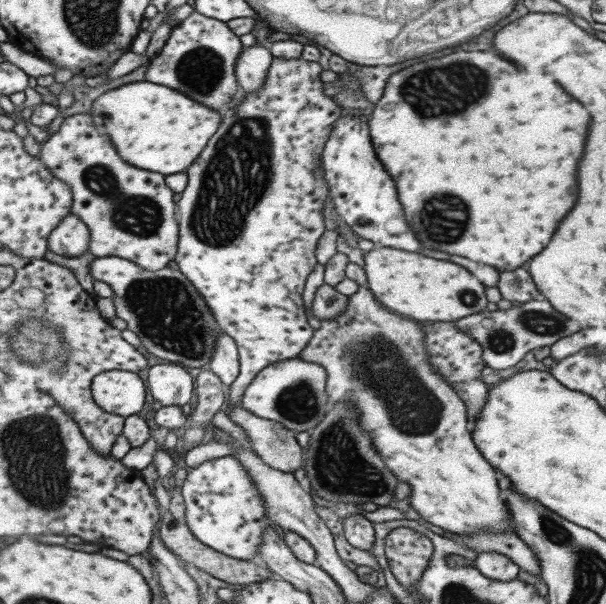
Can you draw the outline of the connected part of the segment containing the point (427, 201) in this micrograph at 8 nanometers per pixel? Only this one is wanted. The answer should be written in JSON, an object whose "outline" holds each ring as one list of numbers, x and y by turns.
{"outline":[[456,52,406,66,390,74,382,96,374,103,370,112,370,119,366,123,376,157,378,161,382,160,384,168,390,172,398,190,398,200,404,208,406,222,414,228,424,248,464,256,468,260,494,266,496,271,512,271,536,256,548,244,556,226,576,202,576,166,582,158,590,116,582,104,578,104,564,92,564,88,560,88,554,80,550,80,546,74,540,74,538,70,516,66,512,60,500,58,492,52]]}

